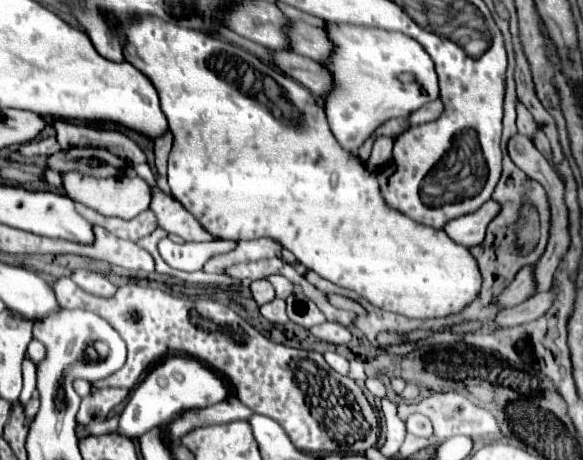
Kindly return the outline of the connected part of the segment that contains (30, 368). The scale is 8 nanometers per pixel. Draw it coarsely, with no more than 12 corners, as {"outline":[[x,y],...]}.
{"outline":[[23,362],[23,404],[31,398],[37,382],[37,366]]}

